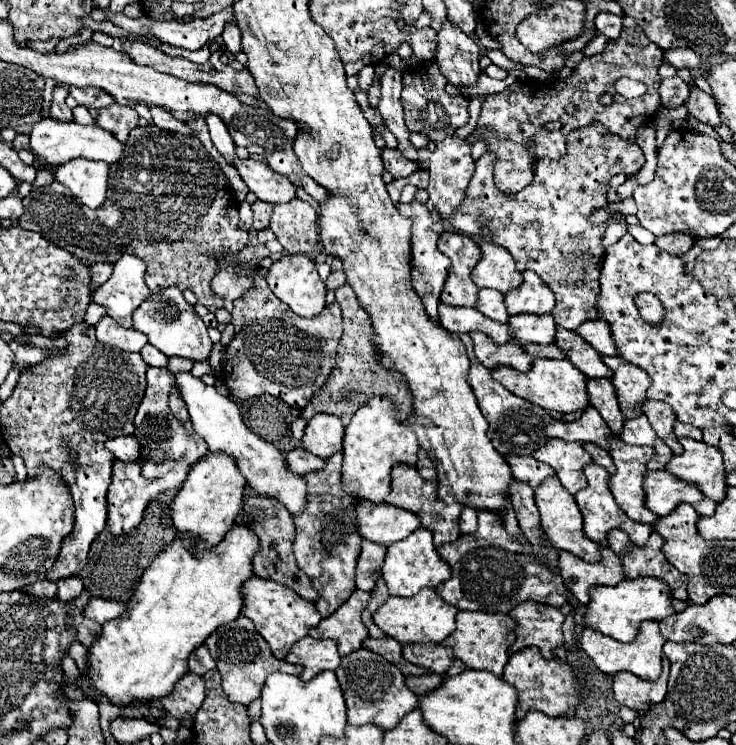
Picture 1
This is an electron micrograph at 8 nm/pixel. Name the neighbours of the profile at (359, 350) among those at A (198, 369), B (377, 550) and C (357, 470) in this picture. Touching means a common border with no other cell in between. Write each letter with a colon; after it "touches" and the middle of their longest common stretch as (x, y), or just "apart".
A: apart
B: apart
C: touches (371, 399)

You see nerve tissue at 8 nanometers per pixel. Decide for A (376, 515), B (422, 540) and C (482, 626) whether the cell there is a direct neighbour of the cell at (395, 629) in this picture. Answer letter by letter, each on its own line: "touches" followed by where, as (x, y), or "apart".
A: apart
B: touches (414, 594)
C: touches (454, 628)

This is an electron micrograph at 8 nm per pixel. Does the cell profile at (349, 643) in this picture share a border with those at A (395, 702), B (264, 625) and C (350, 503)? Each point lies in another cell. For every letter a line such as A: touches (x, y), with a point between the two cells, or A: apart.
A: touches (353, 651)
B: touches (314, 626)
C: touches (340, 604)

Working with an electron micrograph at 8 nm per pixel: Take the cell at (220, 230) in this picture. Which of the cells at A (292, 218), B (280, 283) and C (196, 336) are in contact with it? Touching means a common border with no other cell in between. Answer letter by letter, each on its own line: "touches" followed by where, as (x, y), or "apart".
A: apart
B: apart
C: touches (163, 290)

